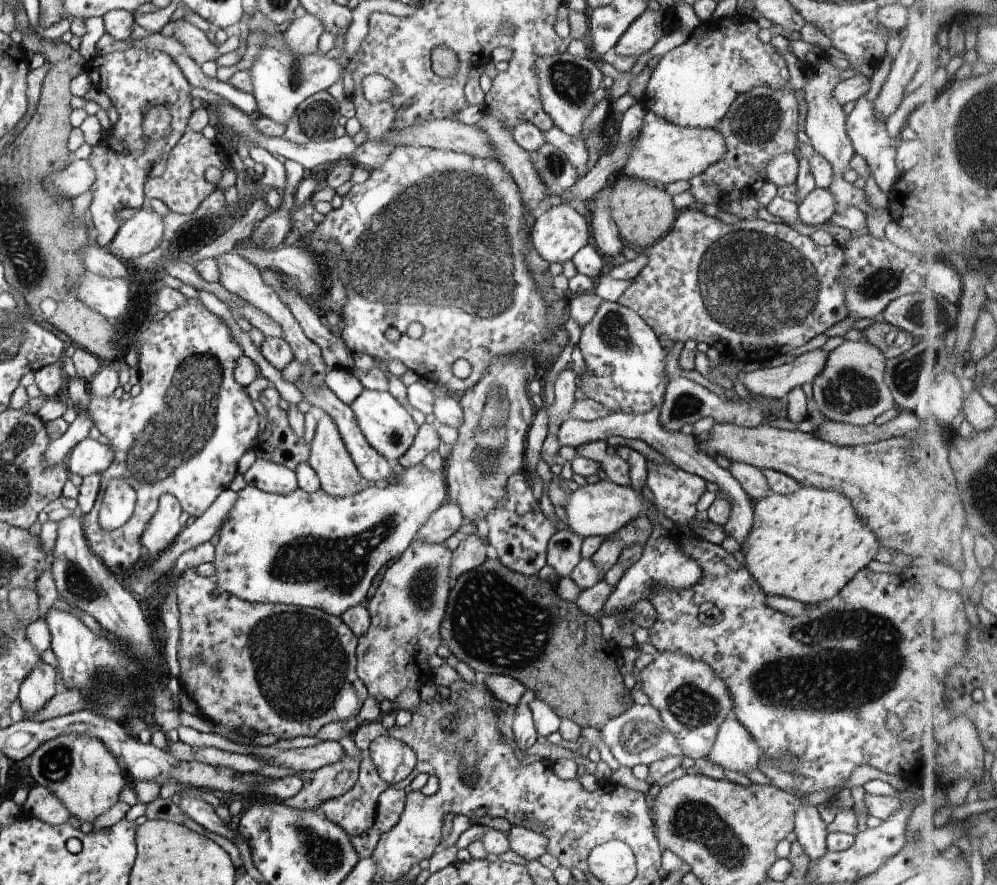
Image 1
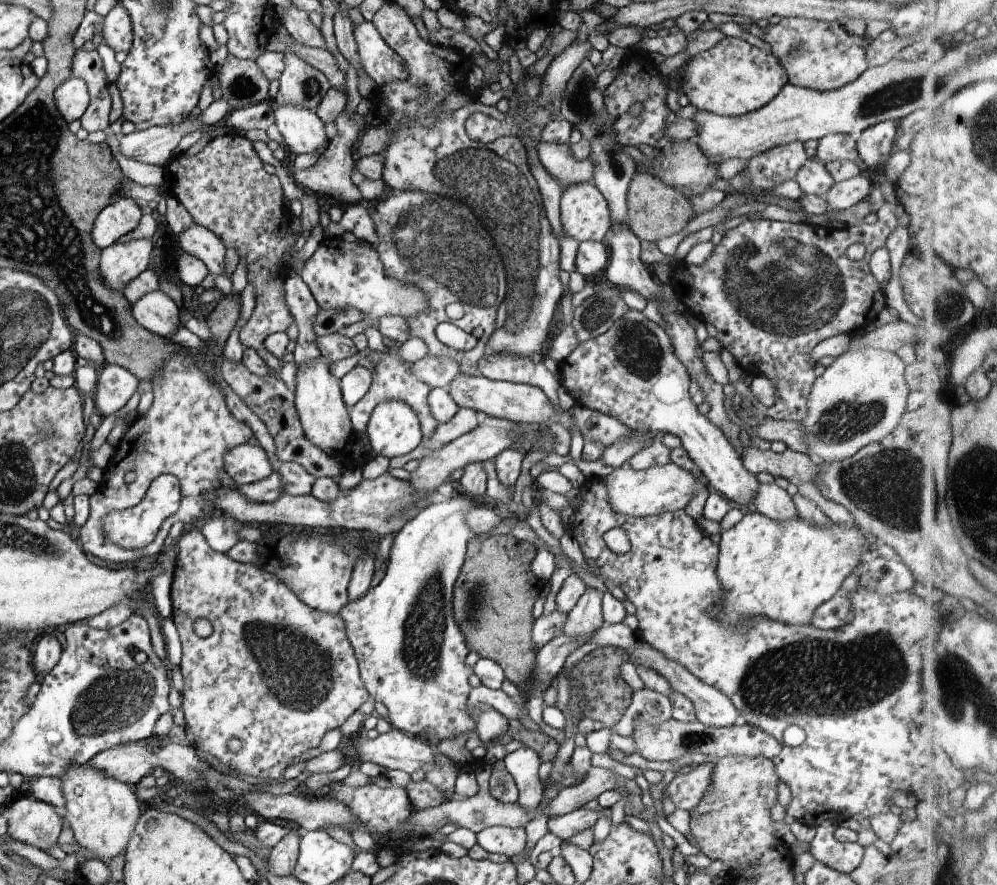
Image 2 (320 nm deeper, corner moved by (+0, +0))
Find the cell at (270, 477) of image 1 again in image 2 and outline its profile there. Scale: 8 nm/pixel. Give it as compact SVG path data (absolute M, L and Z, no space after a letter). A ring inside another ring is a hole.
M248 441L225 454L223 470L240 487L265 479L274 472L266 451Z

